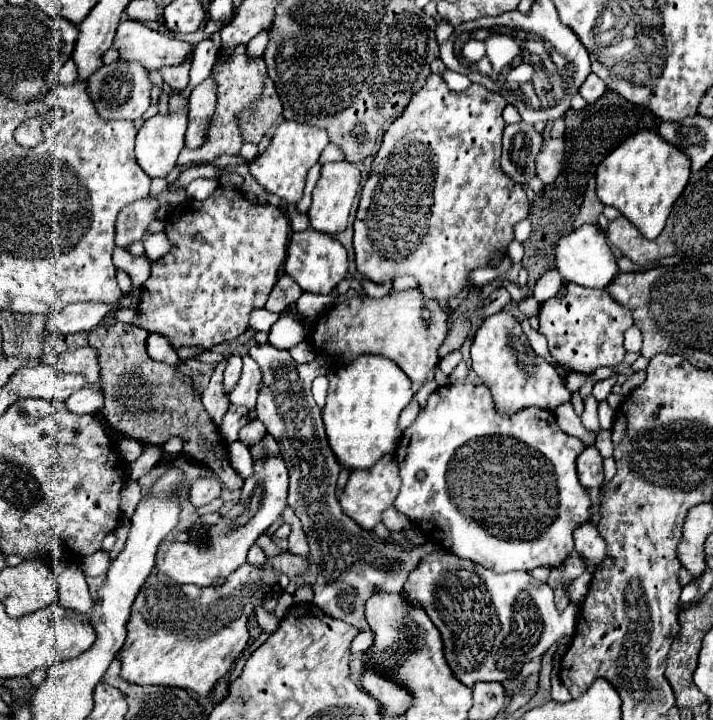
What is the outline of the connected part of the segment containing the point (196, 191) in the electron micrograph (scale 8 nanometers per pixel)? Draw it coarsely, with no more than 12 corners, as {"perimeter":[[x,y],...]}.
{"perimeter":[[196,179],[186,187],[190,199],[206,199],[216,179]]}

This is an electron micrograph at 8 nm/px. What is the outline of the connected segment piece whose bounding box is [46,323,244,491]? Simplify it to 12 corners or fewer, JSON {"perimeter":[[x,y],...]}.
{"perimeter":[[102,323],[92,345],[102,419],[136,441],[184,441],[228,489],[244,479],[202,395],[146,353],[148,331]]}

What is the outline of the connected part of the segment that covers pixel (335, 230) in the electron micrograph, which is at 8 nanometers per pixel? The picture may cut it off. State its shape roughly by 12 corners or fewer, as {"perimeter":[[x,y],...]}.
{"perimeter":[[326,163],[312,191],[310,227],[326,235],[346,229],[360,171]]}

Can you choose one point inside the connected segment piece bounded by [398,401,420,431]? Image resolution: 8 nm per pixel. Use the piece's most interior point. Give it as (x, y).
(410, 413)

